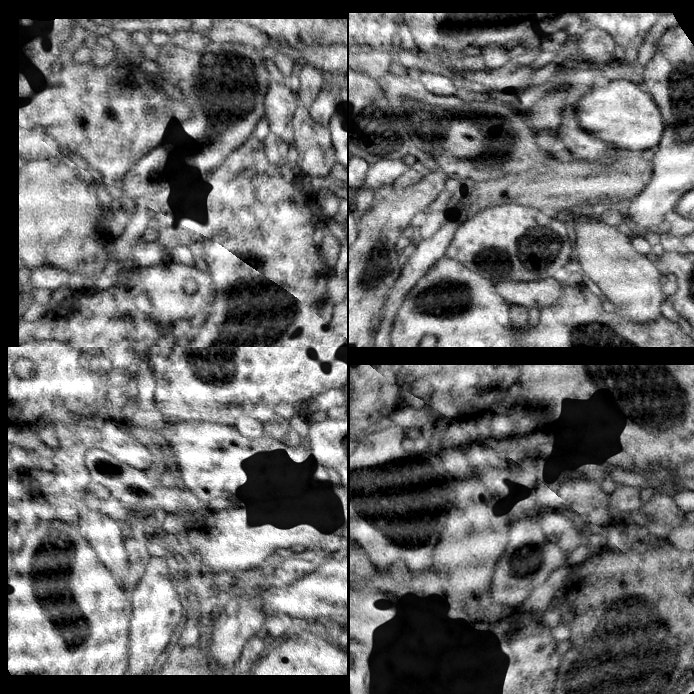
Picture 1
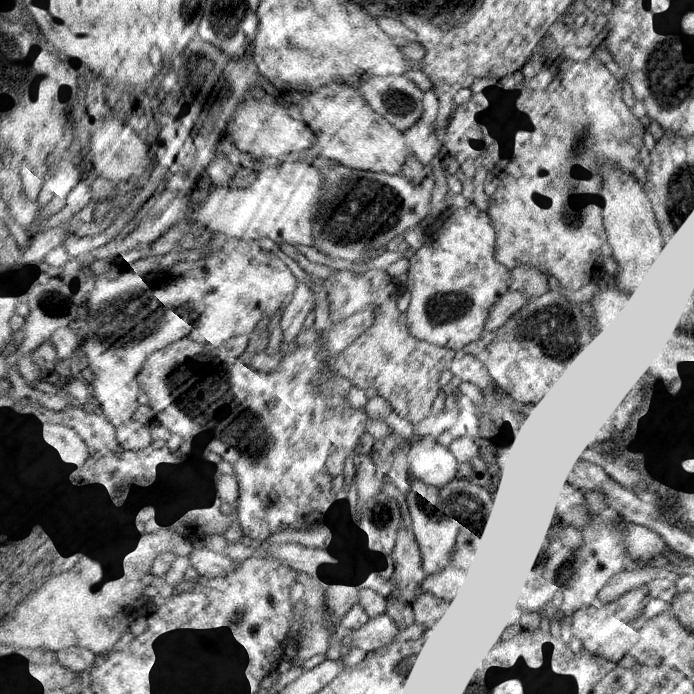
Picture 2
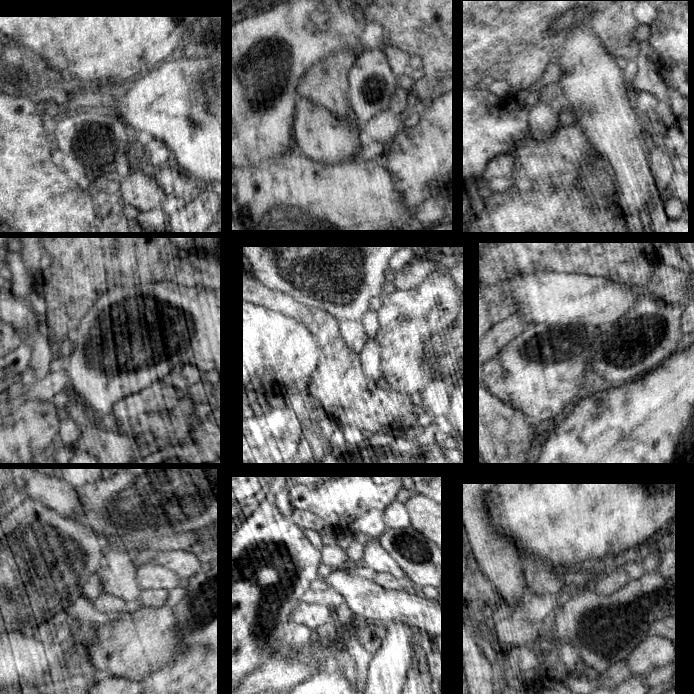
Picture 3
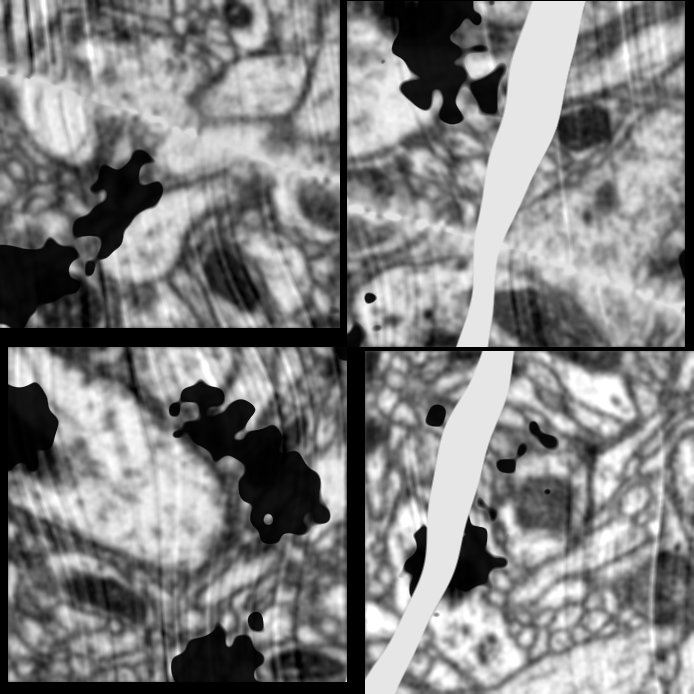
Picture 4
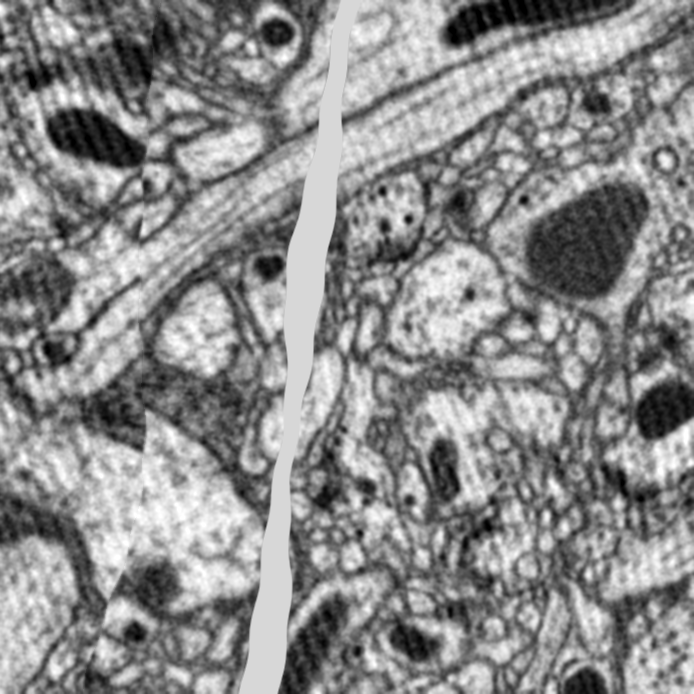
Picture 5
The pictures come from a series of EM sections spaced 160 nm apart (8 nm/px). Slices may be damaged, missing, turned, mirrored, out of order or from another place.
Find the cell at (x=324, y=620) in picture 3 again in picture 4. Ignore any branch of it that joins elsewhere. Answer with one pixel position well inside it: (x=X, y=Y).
(x=443, y=678)

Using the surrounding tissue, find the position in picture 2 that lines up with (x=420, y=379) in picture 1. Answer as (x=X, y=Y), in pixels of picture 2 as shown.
(x=429, y=257)

